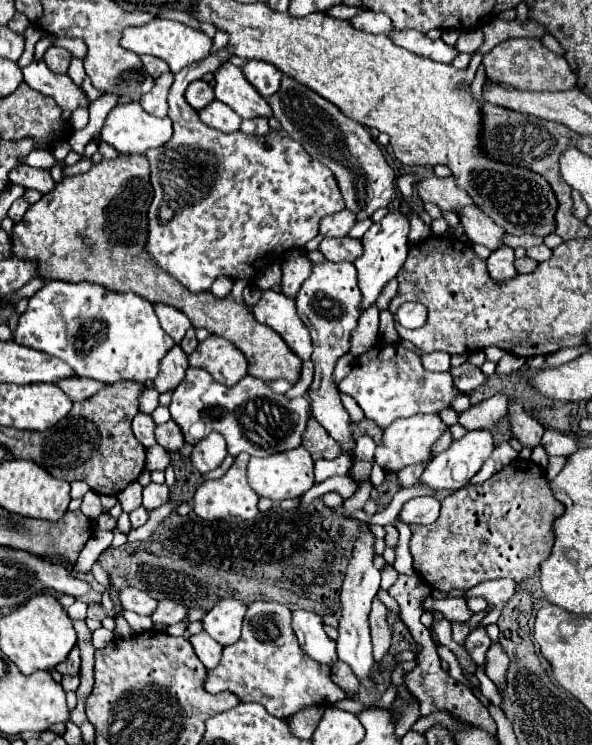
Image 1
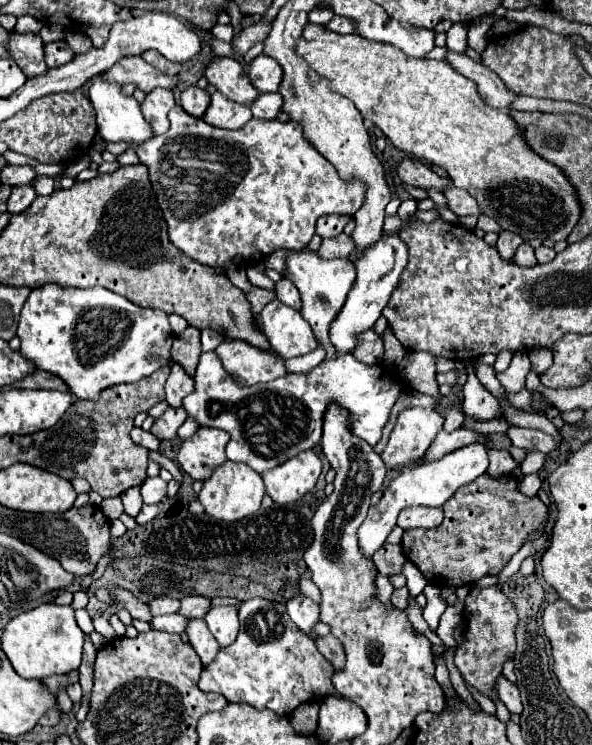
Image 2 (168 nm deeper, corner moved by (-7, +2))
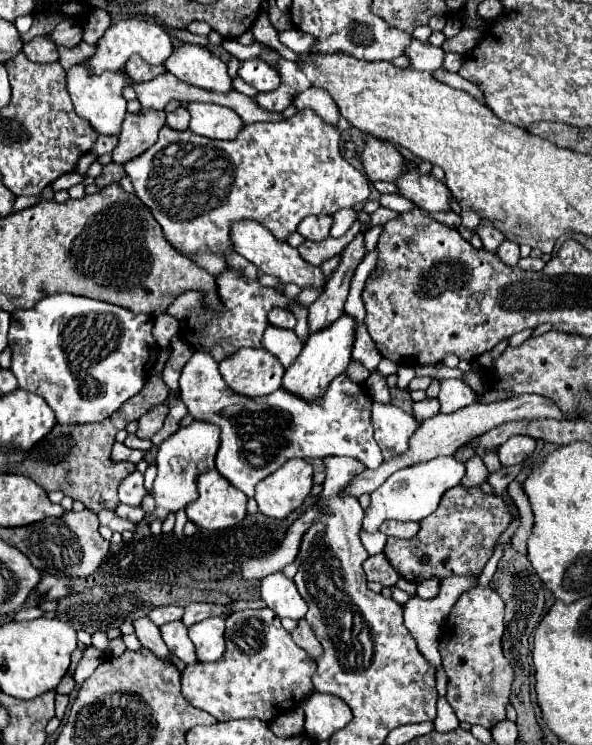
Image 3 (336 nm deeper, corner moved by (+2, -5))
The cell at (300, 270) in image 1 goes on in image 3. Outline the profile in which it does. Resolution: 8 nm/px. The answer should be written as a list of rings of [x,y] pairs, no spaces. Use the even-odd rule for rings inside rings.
[[[274,307],[268,315],[268,321],[272,325],[278,325],[278,327],[286,327],[286,329],[294,329],[296,325],[296,319],[292,315],[290,309],[284,309],[284,307]]]

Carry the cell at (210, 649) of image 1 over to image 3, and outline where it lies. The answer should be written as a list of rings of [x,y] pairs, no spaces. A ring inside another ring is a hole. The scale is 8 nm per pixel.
[[[172,621],[160,627],[162,639],[166,641],[168,649],[186,665],[198,663],[196,659],[196,649],[192,647],[192,641],[188,639],[188,629],[184,627],[182,621]]]

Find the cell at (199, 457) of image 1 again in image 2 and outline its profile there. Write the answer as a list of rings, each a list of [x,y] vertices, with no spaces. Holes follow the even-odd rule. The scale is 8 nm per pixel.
[[[199,426],[191,438],[179,444],[177,464],[193,480],[205,482],[211,476],[213,468],[221,466],[227,460],[225,456],[227,442],[229,434],[225,430]]]

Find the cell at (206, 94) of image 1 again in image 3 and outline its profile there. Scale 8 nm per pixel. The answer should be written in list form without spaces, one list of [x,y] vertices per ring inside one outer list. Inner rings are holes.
[[[178,107],[176,111],[166,115],[166,125],[172,129],[184,131],[184,129],[188,129],[188,123],[190,123],[190,115],[188,115],[186,107]]]

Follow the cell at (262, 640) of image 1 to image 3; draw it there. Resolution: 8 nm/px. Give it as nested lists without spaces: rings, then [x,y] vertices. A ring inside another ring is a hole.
[[[244,609],[226,619],[226,651],[222,659],[216,663],[186,665],[182,695],[194,707],[212,713],[218,721],[256,717],[268,723],[280,711],[300,705],[314,693],[314,673],[316,661],[294,643],[272,609]]]

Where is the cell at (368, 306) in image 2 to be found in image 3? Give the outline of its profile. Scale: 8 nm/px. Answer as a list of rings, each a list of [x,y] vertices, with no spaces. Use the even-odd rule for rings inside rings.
[[[342,313],[340,319],[336,319],[336,323],[330,323],[328,327],[324,327],[324,331],[312,333],[310,339],[304,343],[300,357],[286,369],[282,387],[302,399],[316,399],[316,397],[324,395],[328,383],[336,375],[344,373],[352,359],[352,349],[354,349],[354,341],[356,341],[356,325],[358,323],[354,317],[350,317],[348,313]]]

